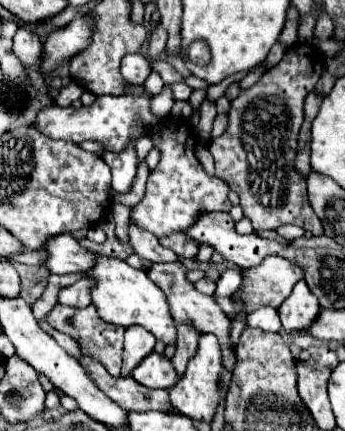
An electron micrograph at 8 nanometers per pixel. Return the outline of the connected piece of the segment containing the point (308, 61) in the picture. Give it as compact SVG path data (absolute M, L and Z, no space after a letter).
M299 42L291 46L281 62L269 68L251 88L241 90L241 94L231 102L229 110L229 124L227 130L209 142L209 152L215 158L215 172L223 178L233 192L241 198L241 208L245 218L251 220L255 230L267 230L267 226L281 226L281 224L295 224L303 230L313 232L315 236L323 236L323 224L319 216L311 210L311 202L307 198L307 184L305 178L295 174L295 146L299 138L299 128L303 124L303 100L307 92L311 92L323 72L325 56L315 44Z

